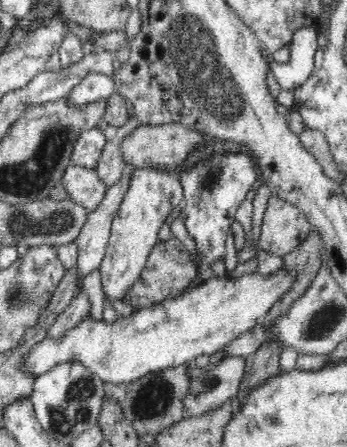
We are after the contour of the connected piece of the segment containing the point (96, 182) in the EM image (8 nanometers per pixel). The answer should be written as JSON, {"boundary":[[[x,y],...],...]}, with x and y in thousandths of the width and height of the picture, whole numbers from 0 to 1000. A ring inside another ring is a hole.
{"boundary":[[[202,367],[187,378],[176,414],[193,425],[196,441],[254,474],[265,474],[291,454],[311,425],[274,378],[216,367]]]}

